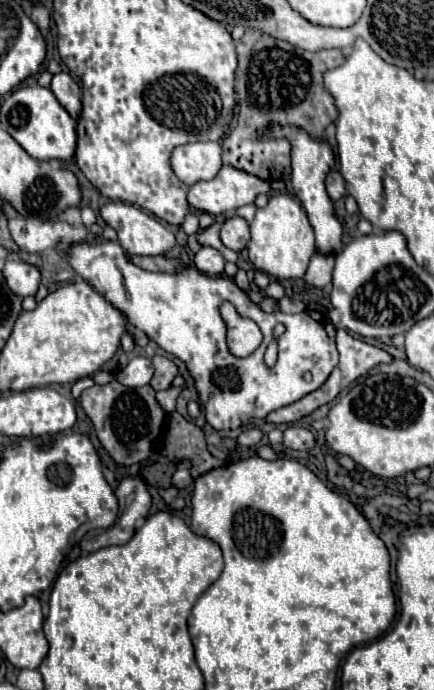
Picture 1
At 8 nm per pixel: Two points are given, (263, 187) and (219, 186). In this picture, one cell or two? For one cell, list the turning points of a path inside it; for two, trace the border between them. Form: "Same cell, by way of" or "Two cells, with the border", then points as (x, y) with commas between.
Same cell, by way of (228, 180), (223, 188)

